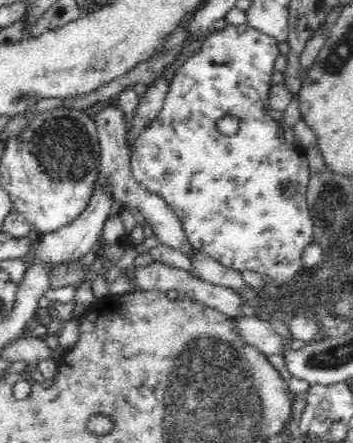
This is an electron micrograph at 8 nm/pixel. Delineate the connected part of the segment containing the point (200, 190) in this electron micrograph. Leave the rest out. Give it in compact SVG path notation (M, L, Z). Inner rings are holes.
M248 23L244 24L227 24L221 30L210 32L203 40L200 49L197 50L193 56L186 60L179 70L175 73L166 98L163 102L160 114L154 118L152 124L140 132L136 136L135 144L131 149L131 171L133 177L137 180L139 185L149 192L164 198L168 207L176 214L176 217L182 224L182 229L188 237L188 242L198 249L203 255L214 258L218 263L226 268L238 270L240 272L250 270L258 273L266 283L274 283L281 285L290 281L296 273L303 267L302 254L304 249L314 242L314 223L312 223L312 215L308 211L306 205L305 188L308 186L310 178L310 167L307 157L303 156L301 152L294 150L289 136L282 135L278 121L272 119L266 113L268 93L272 83L272 74L274 71L274 60L278 58L280 51L278 50L279 42L274 40L271 36L252 28ZM232 115L240 118L240 130L234 136L224 136L216 130L216 121L222 116ZM290 184L299 186L298 194L296 196L286 196L286 188Z

